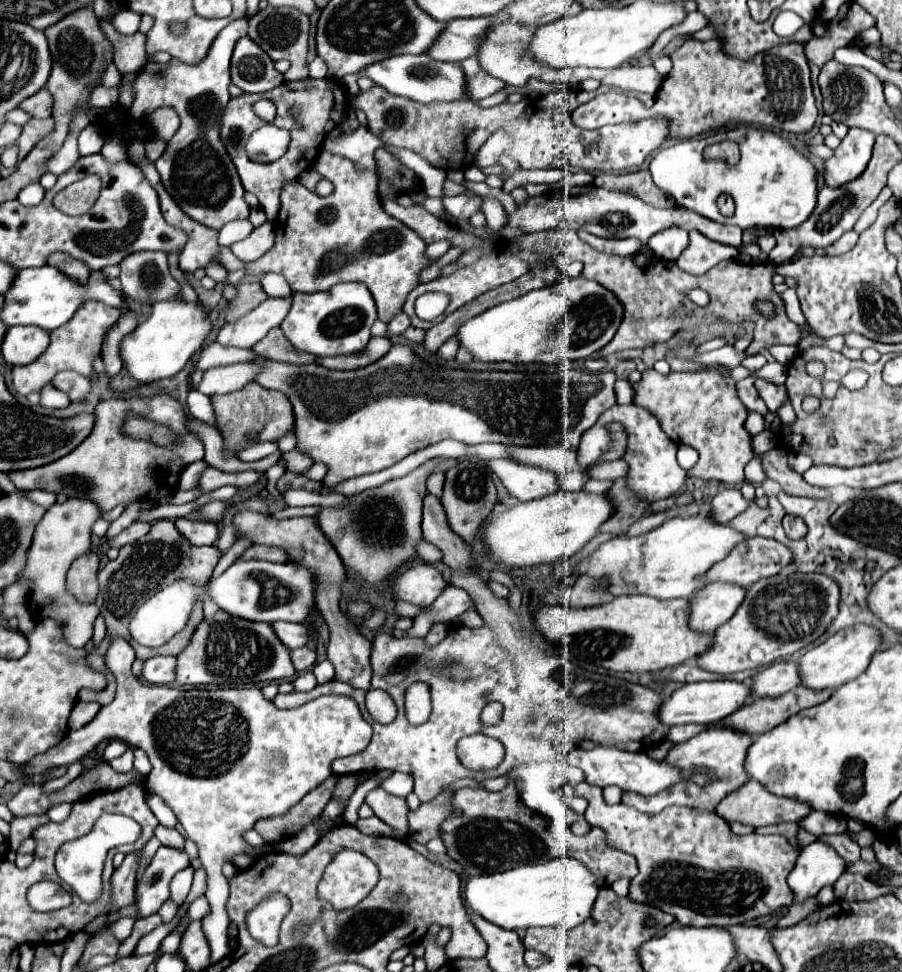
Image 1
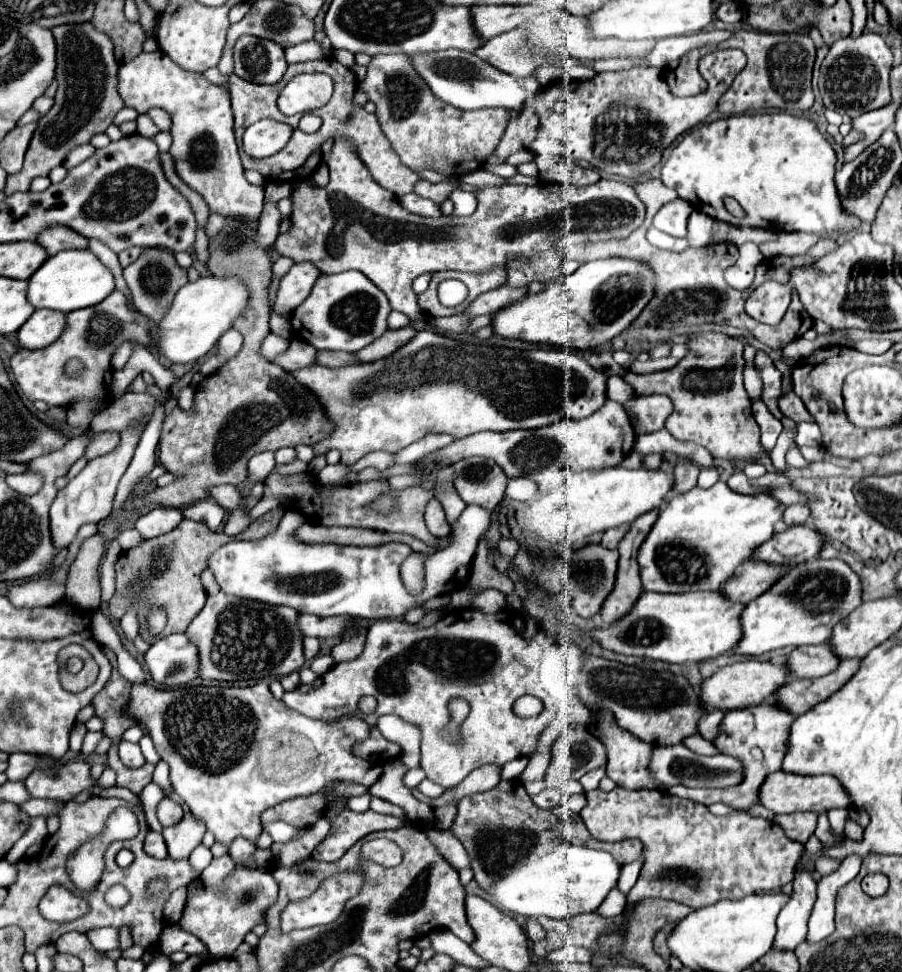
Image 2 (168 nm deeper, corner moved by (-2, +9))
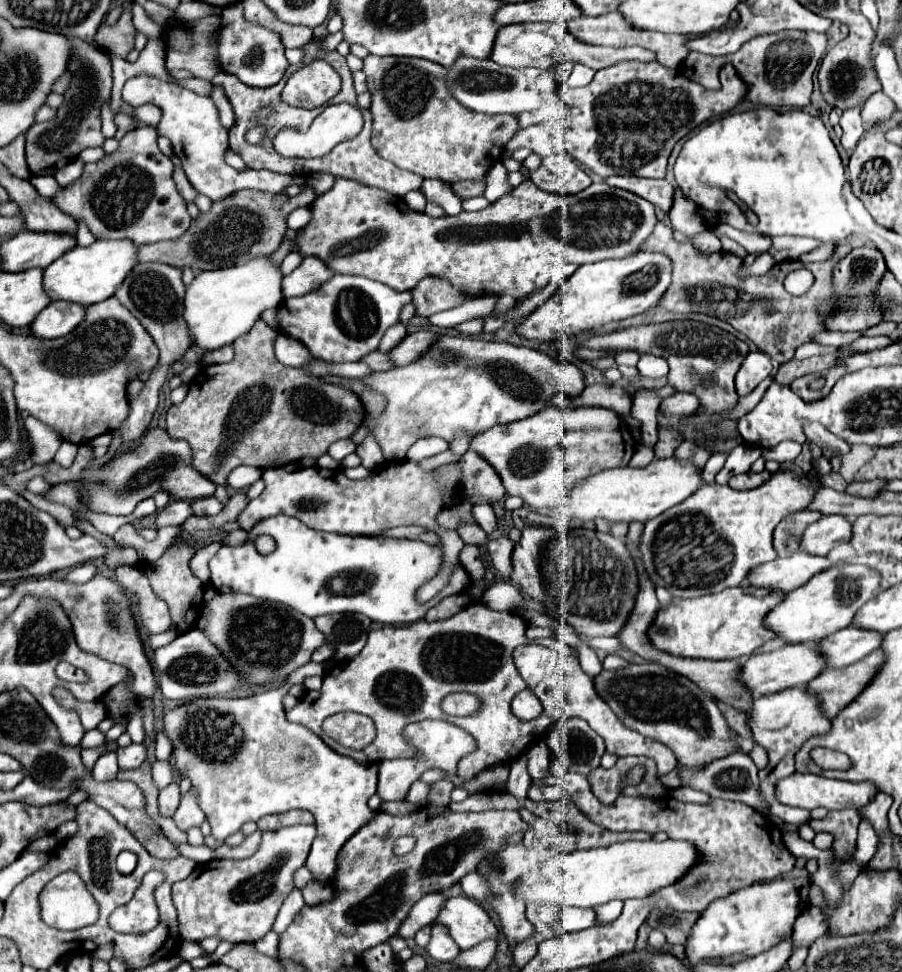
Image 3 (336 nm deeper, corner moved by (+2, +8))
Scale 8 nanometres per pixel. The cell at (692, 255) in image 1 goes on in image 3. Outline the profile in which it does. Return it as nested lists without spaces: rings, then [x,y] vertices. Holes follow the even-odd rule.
[[[677,186],[673,188],[673,206],[669,210],[669,220],[673,228],[685,236],[693,236],[705,230],[705,224],[697,218],[697,204],[689,202],[689,198],[685,198]]]

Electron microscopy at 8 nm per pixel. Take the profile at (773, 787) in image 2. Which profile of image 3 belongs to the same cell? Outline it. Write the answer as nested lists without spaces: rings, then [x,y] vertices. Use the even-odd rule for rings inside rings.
[[[795,772],[777,784],[777,798],[781,798],[781,802],[789,806],[807,808],[807,810],[813,810],[819,806],[825,806],[827,810],[843,810],[843,808],[859,810],[867,806],[875,798],[877,792],[879,788],[873,782],[845,782],[845,780],[831,780],[825,776],[801,774],[801,772]]]

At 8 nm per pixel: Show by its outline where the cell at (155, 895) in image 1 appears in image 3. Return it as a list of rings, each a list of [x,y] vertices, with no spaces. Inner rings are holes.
[[[191,788],[181,798],[181,804],[179,804],[177,812],[173,814],[173,820],[175,820],[175,824],[181,830],[187,830],[187,828],[193,828],[193,826],[201,826],[203,824],[205,814],[203,814],[203,810],[197,804],[197,790],[195,788]]]

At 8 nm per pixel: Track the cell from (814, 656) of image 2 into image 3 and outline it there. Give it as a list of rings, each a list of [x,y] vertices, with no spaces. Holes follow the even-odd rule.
[[[849,626],[821,642],[821,652],[829,658],[829,666],[841,668],[865,658],[865,654],[881,648],[883,634],[875,630],[861,630],[857,626]]]

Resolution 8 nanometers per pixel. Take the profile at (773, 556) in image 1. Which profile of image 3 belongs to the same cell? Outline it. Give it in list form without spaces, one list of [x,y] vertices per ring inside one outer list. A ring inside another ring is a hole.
[[[823,516],[801,538],[805,552],[813,556],[827,556],[829,550],[851,538],[851,522],[845,516]]]

